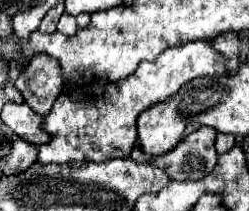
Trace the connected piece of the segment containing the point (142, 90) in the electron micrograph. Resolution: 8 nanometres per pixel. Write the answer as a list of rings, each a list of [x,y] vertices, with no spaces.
[[[190,41],[186,45],[176,45],[172,49],[164,49],[156,61],[142,61],[138,65],[138,69],[118,81],[118,83],[110,83],[110,85],[98,85],[94,89],[88,87],[78,87],[78,89],[70,89],[70,91],[62,91],[52,107],[52,111],[48,113],[48,117],[42,123],[42,129],[46,129],[46,133],[50,135],[50,141],[46,145],[36,147],[38,149],[38,163],[58,163],[58,165],[82,165],[82,163],[100,163],[100,161],[108,161],[114,157],[128,157],[132,153],[132,149],[136,147],[138,135],[136,135],[136,117],[140,111],[144,111],[146,107],[166,101],[170,99],[184,83],[192,81],[194,77],[208,77],[208,75],[224,75],[228,73],[224,59],[212,49],[210,45],[212,41]]]

